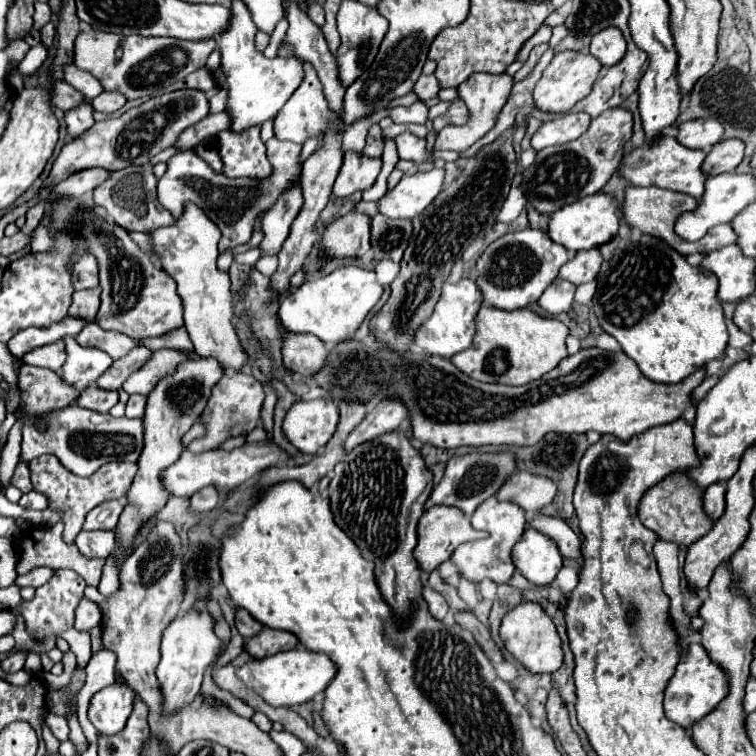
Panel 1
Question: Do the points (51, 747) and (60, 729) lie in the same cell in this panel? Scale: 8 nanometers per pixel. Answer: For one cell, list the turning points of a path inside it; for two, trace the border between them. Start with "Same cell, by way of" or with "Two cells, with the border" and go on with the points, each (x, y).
Two cells, with the border (49, 712), (46, 719), (47, 724), (50, 726), (54, 737), (60, 742)

